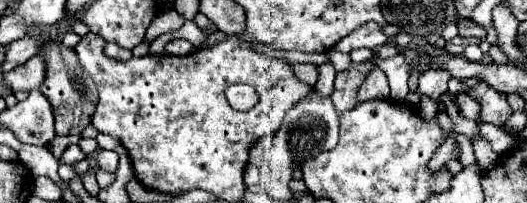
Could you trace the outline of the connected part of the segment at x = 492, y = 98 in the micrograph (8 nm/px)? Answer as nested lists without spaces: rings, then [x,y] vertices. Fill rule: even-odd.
[[[477,83],[475,87],[471,87],[467,91],[469,97],[473,97],[479,105],[481,105],[481,111],[479,111],[479,119],[483,123],[491,123],[495,127],[503,127],[503,123],[511,117],[511,107],[507,103],[507,97],[499,91],[495,91],[493,87],[489,87],[487,83]]]

